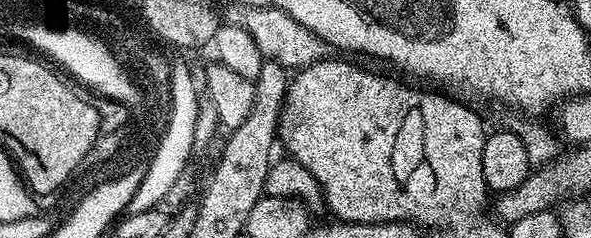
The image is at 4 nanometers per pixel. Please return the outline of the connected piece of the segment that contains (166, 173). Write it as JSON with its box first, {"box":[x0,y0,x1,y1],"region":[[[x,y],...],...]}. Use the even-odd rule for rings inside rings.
{"box":[129,72,200,214],"region":[[[182,72],[182,76],[178,76],[178,92],[173,93],[170,99],[169,122],[166,123],[165,132],[154,151],[148,170],[137,183],[139,185],[135,185],[133,189],[133,201],[129,207],[132,214],[157,209],[161,205],[159,203],[173,190],[188,164],[194,146],[194,136],[198,134],[200,122],[198,98],[193,80],[192,72]]]}

